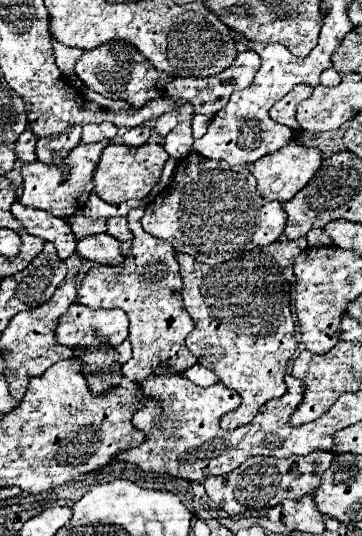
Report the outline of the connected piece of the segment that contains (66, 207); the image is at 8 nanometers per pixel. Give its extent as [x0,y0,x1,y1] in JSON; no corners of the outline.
[20,143,108,219]

